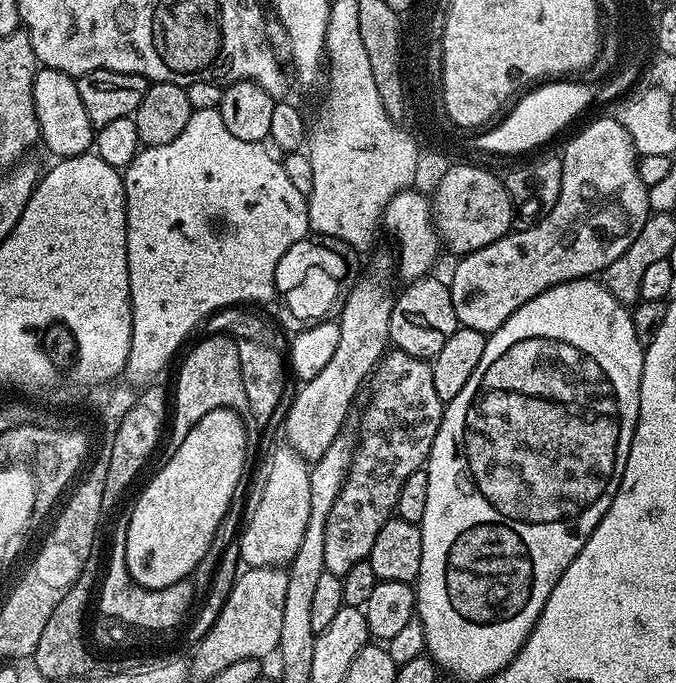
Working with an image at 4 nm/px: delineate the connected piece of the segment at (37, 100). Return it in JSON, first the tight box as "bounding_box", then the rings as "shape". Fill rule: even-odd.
{"bounding_box":[32,66,94,158],"shape":[[[40,66],[36,70],[32,93],[42,144],[45,144],[56,158],[85,155],[93,147],[94,129],[90,118],[86,118],[86,106],[82,106],[75,79],[62,70]]]}

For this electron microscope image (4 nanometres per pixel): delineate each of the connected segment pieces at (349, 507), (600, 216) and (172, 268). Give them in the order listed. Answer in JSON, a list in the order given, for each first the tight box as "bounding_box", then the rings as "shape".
[{"bounding_box":[324,350,445,578],"shape":[[[392,350],[383,357],[378,368],[379,374],[378,390],[368,406],[368,413],[364,416],[364,430],[360,433],[356,455],[353,457],[346,482],[334,502],[334,510],[330,510],[330,518],[326,522],[324,571],[341,578],[354,566],[358,566],[358,562],[368,559],[374,546],[374,538],[378,538],[378,530],[382,530],[387,520],[393,519],[398,494],[406,478],[410,478],[414,470],[425,467],[430,450],[434,446],[434,434],[438,434],[438,426],[444,417],[445,401],[440,400],[434,390],[434,374],[429,361]]]},{"bounding_box":[450,118,650,334],"shape":[[[614,118],[596,120],[588,124],[568,145],[560,156],[562,162],[562,190],[554,210],[546,214],[533,228],[521,227],[508,235],[474,250],[469,256],[461,256],[455,262],[450,287],[454,314],[463,327],[485,334],[496,332],[526,302],[538,298],[546,290],[571,280],[582,280],[603,273],[616,258],[626,253],[627,247],[646,225],[650,215],[648,189],[642,178],[638,178],[636,161],[638,153],[634,149],[631,136]]]},{"bounding_box":[123,110,309,380],"shape":[[[198,110],[193,112],[190,122],[186,122],[186,130],[174,138],[174,142],[166,142],[153,148],[141,147],[136,157],[123,169],[124,205],[128,211],[126,226],[126,258],[128,259],[128,277],[130,278],[130,298],[132,299],[132,333],[130,334],[130,354],[126,365],[127,375],[137,376],[144,380],[147,376],[156,376],[172,360],[172,355],[180,348],[180,343],[195,330],[196,324],[203,325],[209,317],[224,308],[248,306],[253,300],[256,304],[264,304],[267,300],[276,300],[278,296],[278,273],[286,257],[309,235],[308,201],[305,193],[299,192],[286,175],[283,163],[275,160],[264,149],[263,143],[242,142],[242,138],[234,138],[230,130],[226,130],[226,122],[222,122],[219,110]]]}]

